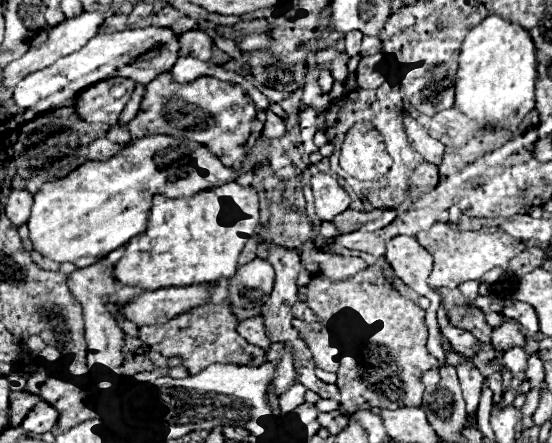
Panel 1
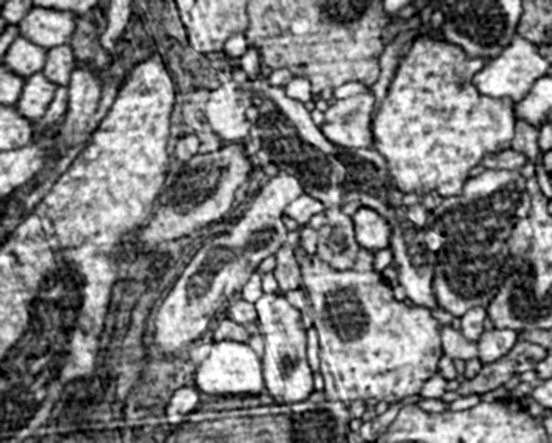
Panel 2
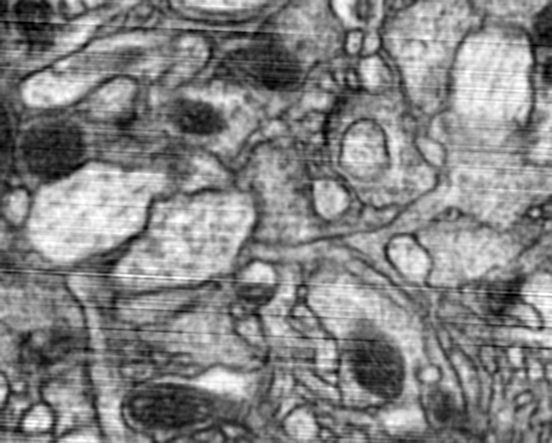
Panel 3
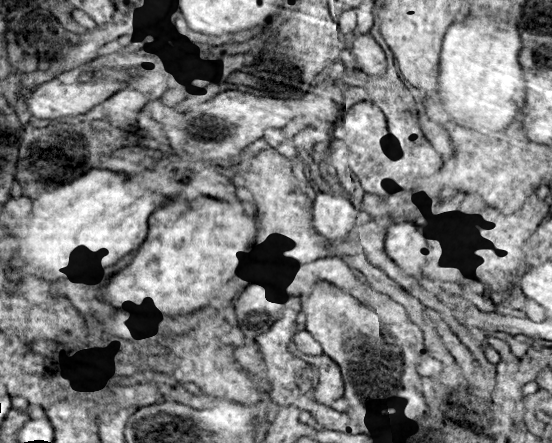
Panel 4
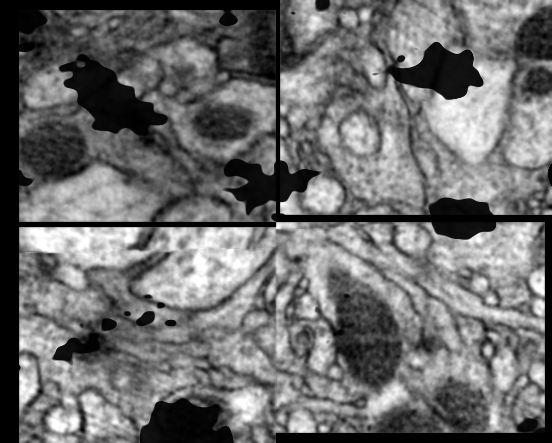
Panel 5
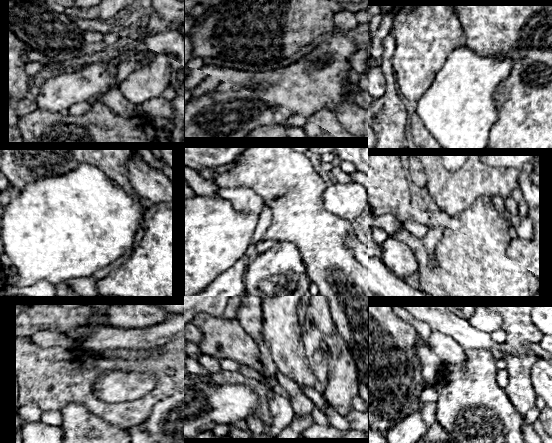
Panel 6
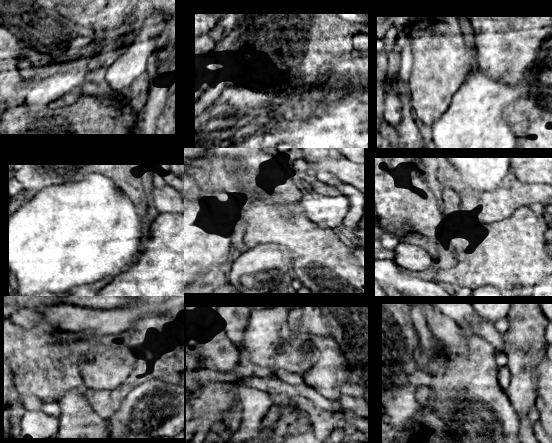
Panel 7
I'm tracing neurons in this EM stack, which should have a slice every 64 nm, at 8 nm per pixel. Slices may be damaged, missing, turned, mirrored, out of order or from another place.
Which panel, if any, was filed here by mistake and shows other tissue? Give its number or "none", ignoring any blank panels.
2

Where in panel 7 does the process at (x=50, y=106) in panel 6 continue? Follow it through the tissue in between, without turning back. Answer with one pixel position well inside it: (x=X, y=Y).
(x=54, y=86)

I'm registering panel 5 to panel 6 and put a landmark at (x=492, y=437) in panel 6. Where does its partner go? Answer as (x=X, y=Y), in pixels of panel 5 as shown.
(x=472, y=412)

